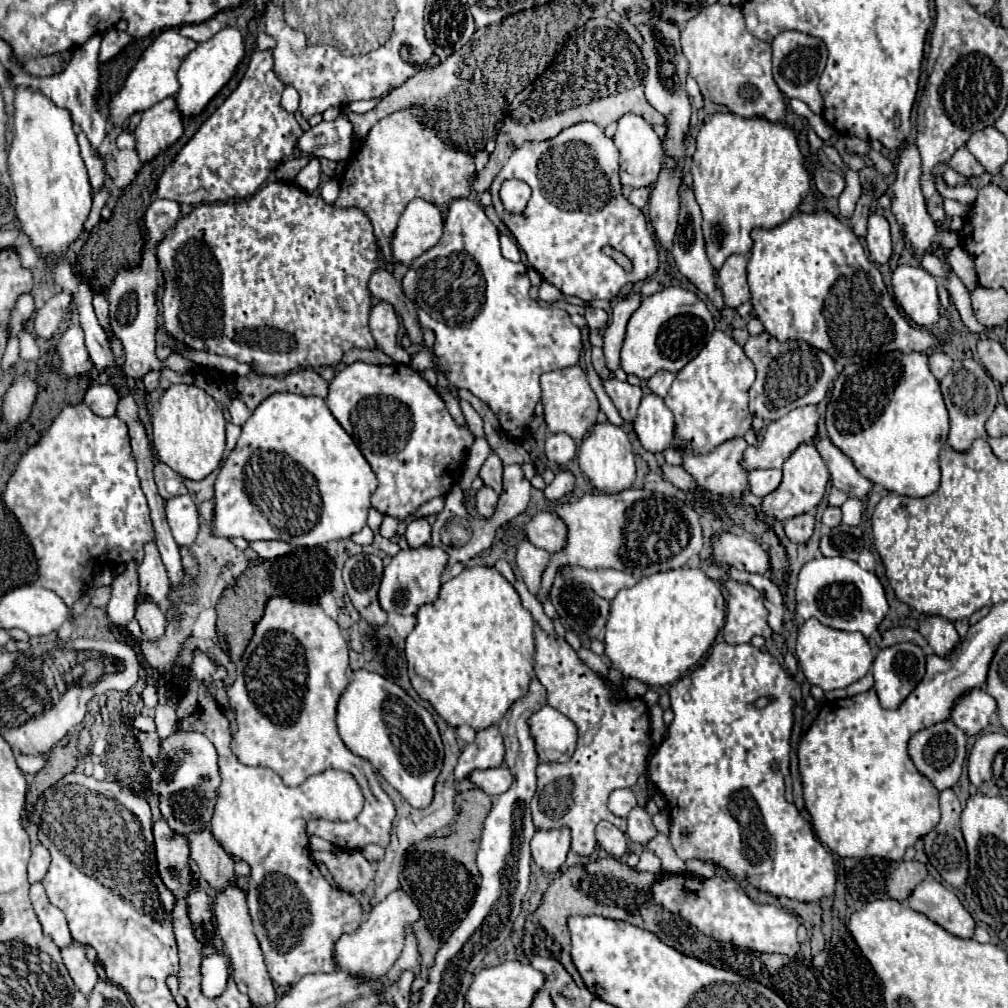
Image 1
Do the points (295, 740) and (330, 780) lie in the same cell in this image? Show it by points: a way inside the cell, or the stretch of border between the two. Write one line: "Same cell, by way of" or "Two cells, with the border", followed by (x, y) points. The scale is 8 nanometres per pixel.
Two cells, with the border (291, 784), (292, 786), (303, 784), (310, 776), (321, 774), (326, 770), (343, 770), (356, 779), (358, 786), (361, 788), (364, 802)

